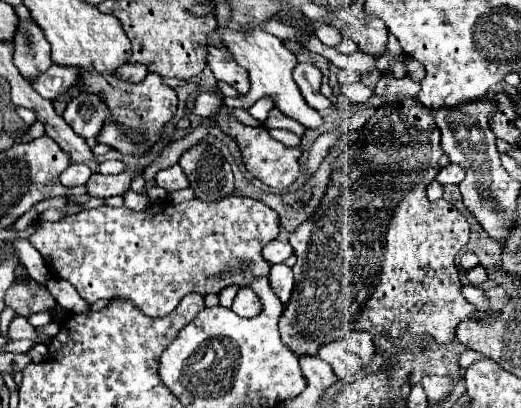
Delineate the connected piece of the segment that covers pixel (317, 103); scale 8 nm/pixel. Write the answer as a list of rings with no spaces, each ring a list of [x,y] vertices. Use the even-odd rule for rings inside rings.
[[[298,64],[294,68],[294,82],[298,84],[308,106],[312,106],[314,110],[324,110],[330,106],[330,100],[322,96],[318,90],[320,80],[322,80],[322,74],[318,72],[318,68],[310,68],[310,64]]]

